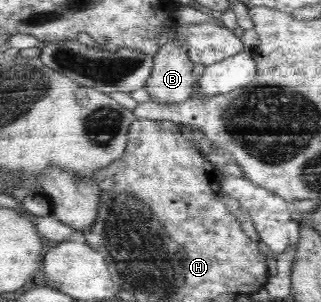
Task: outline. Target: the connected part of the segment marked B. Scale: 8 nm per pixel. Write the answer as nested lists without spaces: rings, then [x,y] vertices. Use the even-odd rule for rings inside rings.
[[[179,40],[168,41],[158,48],[153,61],[154,68],[144,85],[150,100],[156,104],[188,100],[196,78],[194,62],[189,59],[187,48]]]

